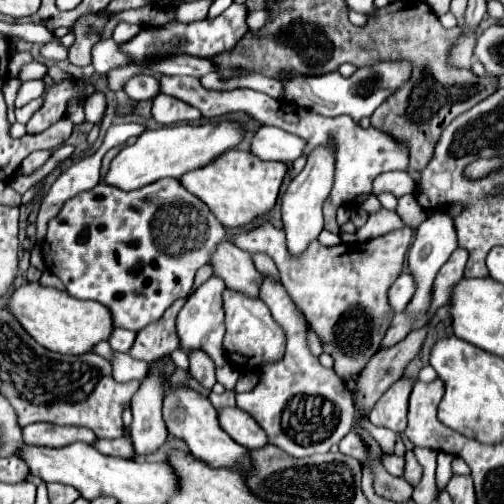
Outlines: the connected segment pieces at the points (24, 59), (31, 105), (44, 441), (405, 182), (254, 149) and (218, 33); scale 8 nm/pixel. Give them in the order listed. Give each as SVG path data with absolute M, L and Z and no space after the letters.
M15 52L15 54L11 56L11 60L9 60L9 76L17 76L19 68L21 68L23 64L27 64L29 60L31 60L31 54L29 54L29 52Z
M34 99L25 106L15 110L16 121L26 124L31 116L42 106L43 99Z
M35 422L23 428L23 442L33 444L33 446L61 448L79 440L93 444L95 434L85 426L57 426L57 424L47 424L47 422Z
M385 172L381 176L377 176L377 180L373 182L373 194L379 192L391 192L395 196L405 196L411 194L415 188L415 180L407 174L407 172Z
M263 126L253 134L249 152L259 160L275 160L291 164L295 158L301 156L303 148L305 140L301 140L299 136L289 134L281 128Z
M231 4L221 16L217 16L215 20L201 20L201 22L191 22L191 24L165 24L163 28L143 28L133 40L129 40L127 44L123 44L123 52L127 52L133 58L147 58L147 56L167 56L167 54L191 54L191 56L201 56L201 58L211 58L219 52L231 50L239 38L243 38L249 28L245 24L245 16L247 16L247 6L245 4Z

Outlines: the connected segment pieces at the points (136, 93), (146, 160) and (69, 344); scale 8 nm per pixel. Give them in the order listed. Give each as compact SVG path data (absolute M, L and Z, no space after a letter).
M143 72L143 76L135 76L135 80L127 82L125 92L135 102L149 100L149 98L155 98L159 94L159 82L151 72Z
M207 122L207 124L177 124L157 130L143 132L133 146L125 146L109 166L109 172L105 174L103 182L109 186L115 186L119 190L137 190L141 186L153 184L161 178L179 178L181 174L201 168L209 164L215 156L235 148L243 140L243 128L237 122Z
M27 282L19 286L11 294L7 310L15 316L15 320L19 320L19 324L23 324L25 332L29 332L35 342L59 354L87 354L91 352L93 344L107 340L113 330L111 312L103 304L71 298L67 292L41 286L39 282Z

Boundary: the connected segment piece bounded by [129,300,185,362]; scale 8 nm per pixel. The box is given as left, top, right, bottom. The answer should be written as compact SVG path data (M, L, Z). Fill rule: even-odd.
M177 300L167 312L161 316L159 322L149 324L147 328L137 332L137 338L129 350L129 354L143 362L157 362L163 356L171 354L179 348L177 332L175 332L175 318L185 300Z

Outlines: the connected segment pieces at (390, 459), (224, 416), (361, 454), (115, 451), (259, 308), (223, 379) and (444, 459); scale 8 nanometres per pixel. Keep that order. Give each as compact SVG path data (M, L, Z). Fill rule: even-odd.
M383 456L383 466L385 466L385 470L389 472L389 474L393 474L393 476L403 476L403 468L405 468L405 460L401 458L401 456Z
M219 408L219 426L241 446L245 448L261 448L267 444L265 432L259 428L259 424L247 416L247 412L239 408Z
M349 432L339 442L339 452L345 454L345 456L353 456L353 458L357 458L361 462L363 462L363 458L367 458L367 446L365 446L365 442L355 432Z
M127 436L115 438L115 440L95 440L95 450L99 450L105 456L119 456L119 458L133 458L133 442Z
M225 288L223 290L223 310L225 310L223 348L225 348L231 364L237 370L241 370L241 372L257 370L263 364L279 362L283 358L283 354L285 354L283 328L279 328L279 324L275 324L269 308L259 298L251 298L247 294Z
M225 364L223 368L217 368L215 372L217 372L217 382L221 382L227 390L233 390L233 384L237 382L239 372L231 364Z
M441 452L437 456L437 484L439 484L441 490L445 490L443 484L447 484L449 478L451 478L451 474L453 474L451 472L451 460L453 460L453 456L445 454L445 452Z

